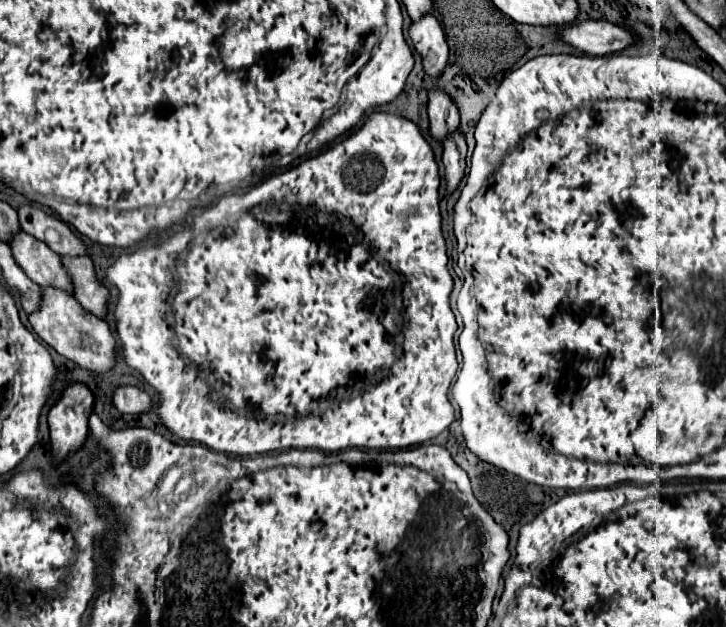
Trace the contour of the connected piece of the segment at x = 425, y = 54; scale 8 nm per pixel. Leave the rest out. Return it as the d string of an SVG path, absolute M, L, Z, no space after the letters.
M427 15L423 17L423 21L417 21L411 25L409 35L415 51L423 59L425 73L429 77L441 77L447 67L449 45L445 41L445 33L439 21L433 15Z

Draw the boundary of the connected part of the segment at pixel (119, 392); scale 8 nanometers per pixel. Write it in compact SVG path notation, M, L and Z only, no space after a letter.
M119 387L113 393L113 403L121 413L129 415L143 415L153 409L153 401L149 393L141 391L139 387Z

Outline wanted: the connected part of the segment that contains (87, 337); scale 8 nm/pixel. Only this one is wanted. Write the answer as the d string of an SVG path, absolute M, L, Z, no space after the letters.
M43 287L41 311L29 315L29 323L47 345L51 345L59 355L77 363L81 369L93 373L107 373L117 363L117 343L109 325L103 319L87 313L75 301L75 297L63 293L61 289Z

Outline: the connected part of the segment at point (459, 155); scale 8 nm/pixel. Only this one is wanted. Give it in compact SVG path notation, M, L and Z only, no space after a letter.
M461 131L449 135L443 143L443 167L445 167L445 181L447 181L447 193L453 193L463 179L465 171L465 153L467 153L467 143Z

